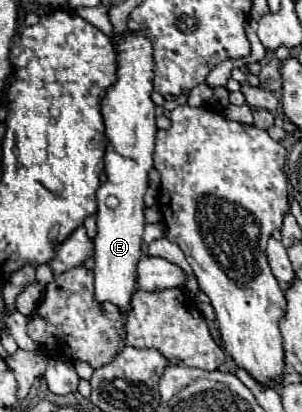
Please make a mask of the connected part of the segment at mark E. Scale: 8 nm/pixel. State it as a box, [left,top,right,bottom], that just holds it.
[94,31,154,319]

